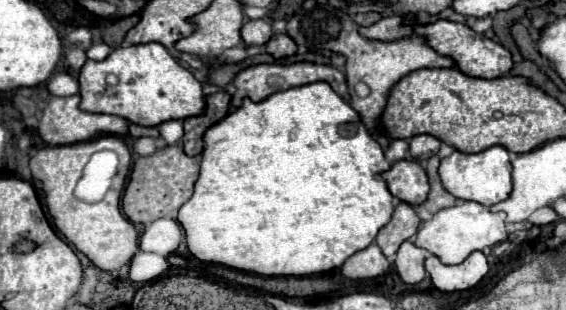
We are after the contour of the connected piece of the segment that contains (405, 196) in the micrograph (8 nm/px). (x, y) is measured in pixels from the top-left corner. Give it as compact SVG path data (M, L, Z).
M399 160L395 162L387 172L381 174L381 178L387 182L389 192L399 198L401 202L407 202L411 206L419 206L425 202L429 194L429 182L427 174L415 160Z

